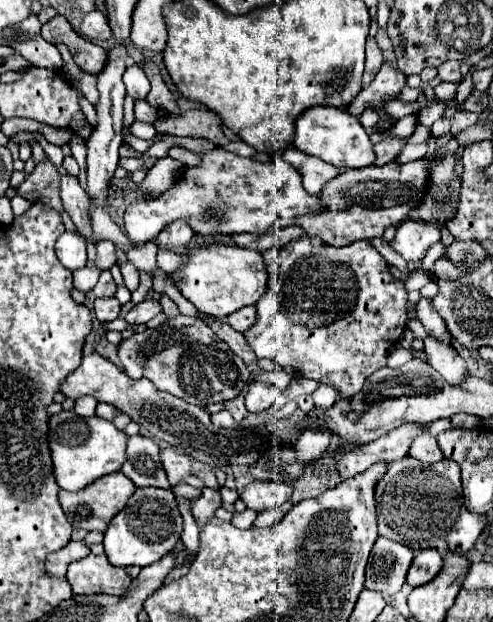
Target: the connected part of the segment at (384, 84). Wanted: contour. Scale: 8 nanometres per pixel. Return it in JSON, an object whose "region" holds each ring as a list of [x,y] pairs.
{"region":[[[383,65],[381,67],[381,71],[375,75],[375,79],[373,79],[373,83],[371,85],[367,85],[367,87],[363,87],[361,91],[359,91],[359,95],[351,101],[351,105],[349,105],[349,113],[351,115],[361,115],[363,111],[365,111],[365,105],[369,103],[369,101],[375,101],[377,105],[375,105],[375,111],[379,113],[379,127],[381,127],[381,131],[387,127],[387,121],[385,121],[385,113],[383,113],[383,109],[381,109],[381,103],[385,101],[385,99],[393,99],[399,91],[401,91],[401,87],[405,85],[405,75],[403,73],[399,73],[399,71],[393,71],[389,65]]]}

